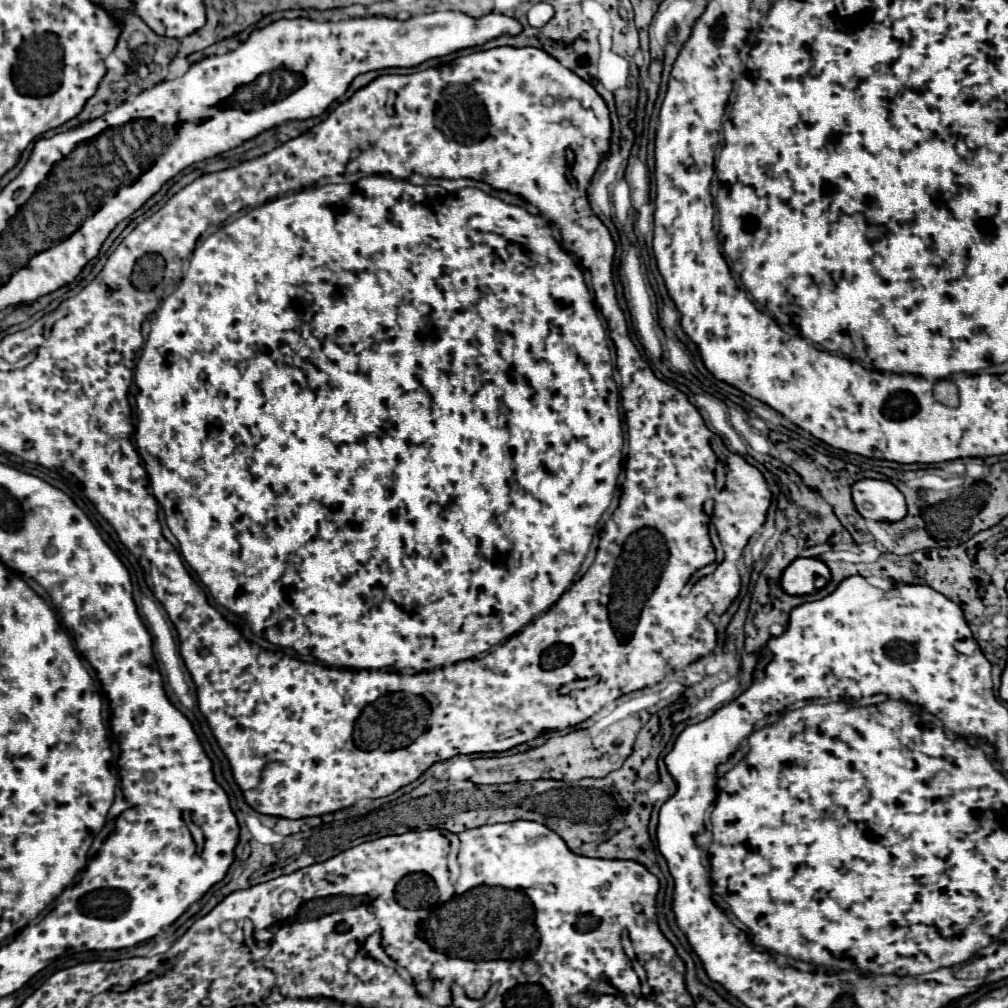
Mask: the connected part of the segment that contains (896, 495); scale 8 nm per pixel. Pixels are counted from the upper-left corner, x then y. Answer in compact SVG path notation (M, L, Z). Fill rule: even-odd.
M863 478L851 486L857 512L865 520L897 522L907 514L903 494L889 480Z

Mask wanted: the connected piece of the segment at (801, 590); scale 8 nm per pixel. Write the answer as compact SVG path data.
M797 558L787 566L787 570L781 576L781 586L791 596L803 596L813 594L817 590L817 580L829 582L831 574L827 566L817 558Z

